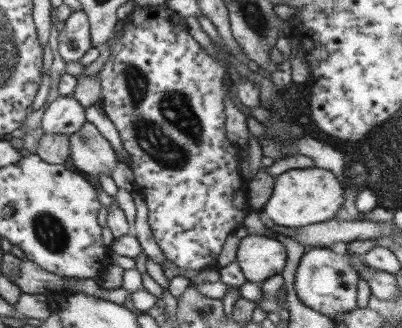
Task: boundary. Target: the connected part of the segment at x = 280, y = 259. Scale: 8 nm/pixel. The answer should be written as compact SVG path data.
M246 235L238 246L235 260L247 281L261 283L281 275L286 258L286 246L275 236Z

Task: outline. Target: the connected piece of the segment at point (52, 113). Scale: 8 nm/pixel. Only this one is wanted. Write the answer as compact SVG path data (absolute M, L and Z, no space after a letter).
M59 97L44 111L42 128L46 133L70 135L86 122L86 107L72 97Z

